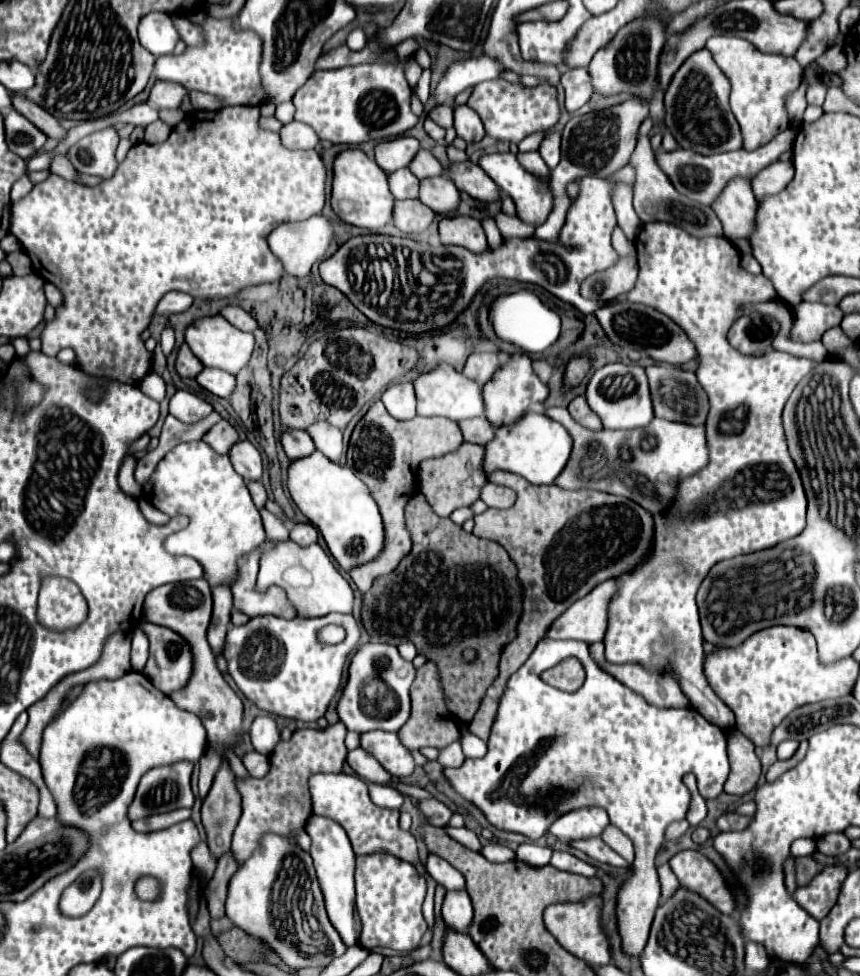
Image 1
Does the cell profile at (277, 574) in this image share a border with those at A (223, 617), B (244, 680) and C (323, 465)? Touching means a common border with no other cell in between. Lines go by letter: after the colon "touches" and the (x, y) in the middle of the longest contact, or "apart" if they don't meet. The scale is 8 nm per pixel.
A: apart
B: touches (324, 614)
C: touches (336, 564)

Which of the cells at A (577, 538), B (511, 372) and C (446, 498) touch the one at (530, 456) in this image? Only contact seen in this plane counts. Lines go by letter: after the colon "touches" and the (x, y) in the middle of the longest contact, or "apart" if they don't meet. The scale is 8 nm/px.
A: touches (521, 476)
B: touches (515, 422)
C: touches (483, 461)

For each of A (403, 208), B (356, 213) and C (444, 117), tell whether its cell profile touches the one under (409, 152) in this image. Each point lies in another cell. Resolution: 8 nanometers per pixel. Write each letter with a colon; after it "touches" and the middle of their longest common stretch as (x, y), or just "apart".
A: apart
B: touches (380, 166)
C: apart

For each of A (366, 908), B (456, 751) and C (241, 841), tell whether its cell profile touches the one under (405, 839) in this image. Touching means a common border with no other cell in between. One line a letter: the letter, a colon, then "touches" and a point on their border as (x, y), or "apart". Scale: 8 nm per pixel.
A: touches (389, 854)
B: apart
C: touches (308, 785)

